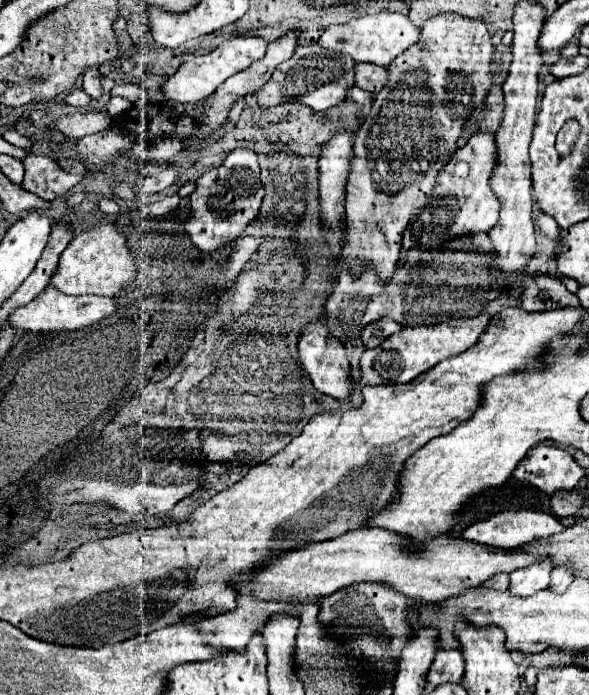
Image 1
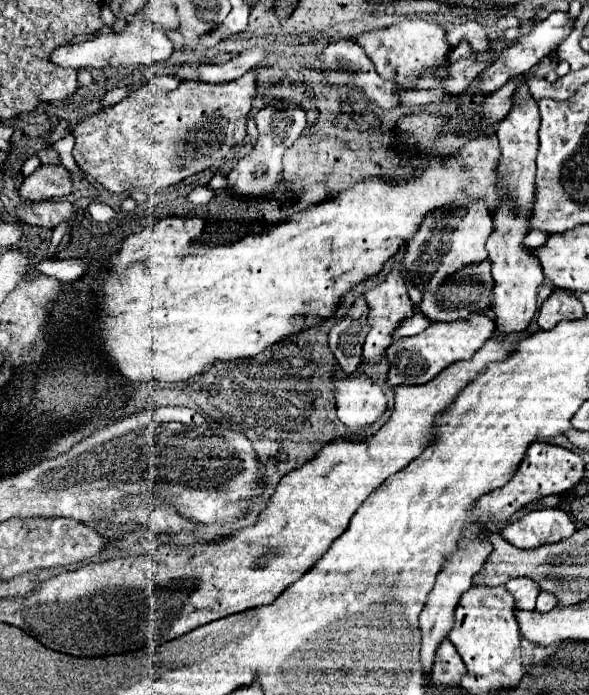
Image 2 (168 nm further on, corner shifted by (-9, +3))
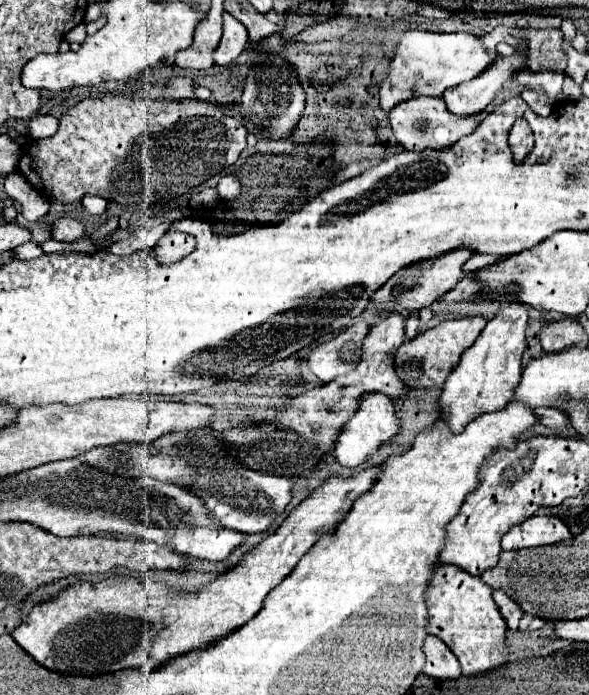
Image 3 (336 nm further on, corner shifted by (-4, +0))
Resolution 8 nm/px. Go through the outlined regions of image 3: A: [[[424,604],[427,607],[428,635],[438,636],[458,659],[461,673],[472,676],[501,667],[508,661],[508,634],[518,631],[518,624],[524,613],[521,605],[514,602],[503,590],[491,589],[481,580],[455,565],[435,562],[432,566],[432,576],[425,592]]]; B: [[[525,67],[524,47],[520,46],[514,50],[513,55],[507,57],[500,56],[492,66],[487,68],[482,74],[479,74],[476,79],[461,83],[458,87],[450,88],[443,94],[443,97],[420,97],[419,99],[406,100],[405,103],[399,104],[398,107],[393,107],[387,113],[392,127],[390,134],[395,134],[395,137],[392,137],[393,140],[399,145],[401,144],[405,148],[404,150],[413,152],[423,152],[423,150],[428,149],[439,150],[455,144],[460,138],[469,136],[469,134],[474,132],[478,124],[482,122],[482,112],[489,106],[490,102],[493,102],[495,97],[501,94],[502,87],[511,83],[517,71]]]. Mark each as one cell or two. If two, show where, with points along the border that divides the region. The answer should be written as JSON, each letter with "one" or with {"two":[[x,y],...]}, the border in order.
{"A":{"two":[[494,590],[492,592],[492,599],[502,618],[503,624],[509,632]]},"B":{"two":[[442,97],[446,109],[457,116],[465,117],[481,114]]}}

